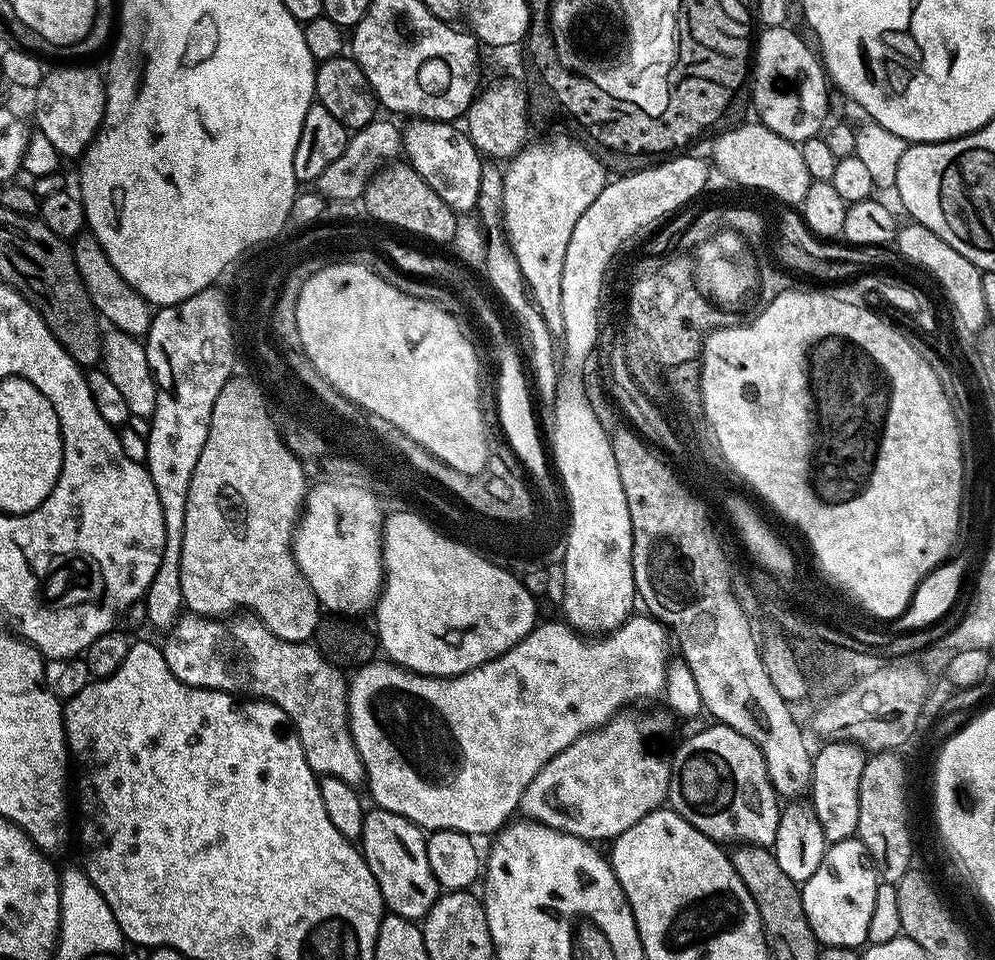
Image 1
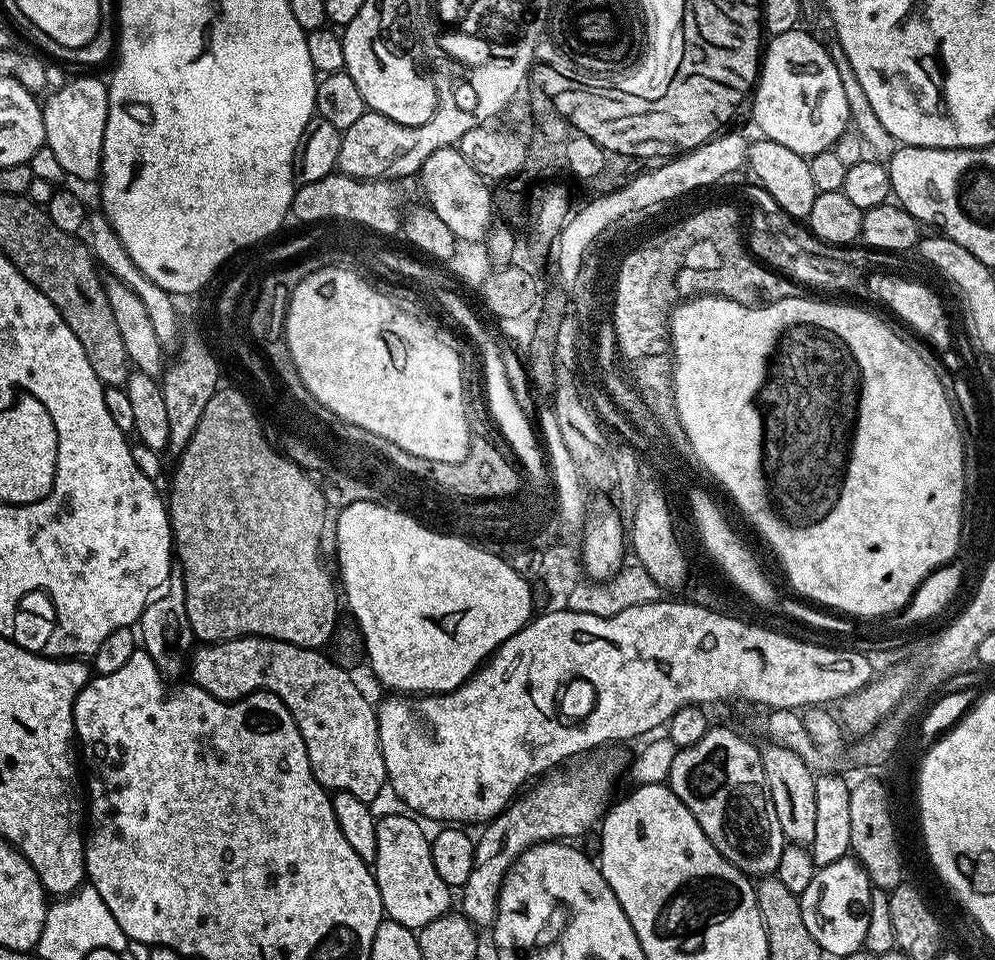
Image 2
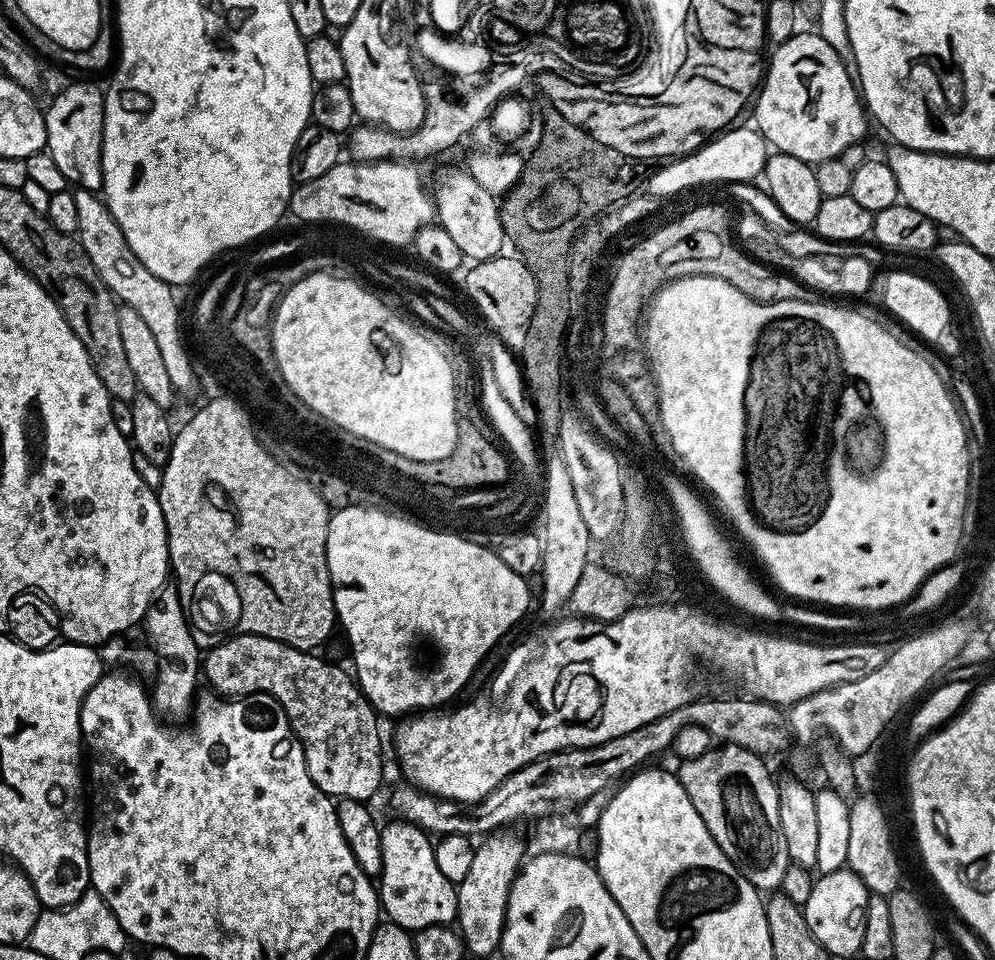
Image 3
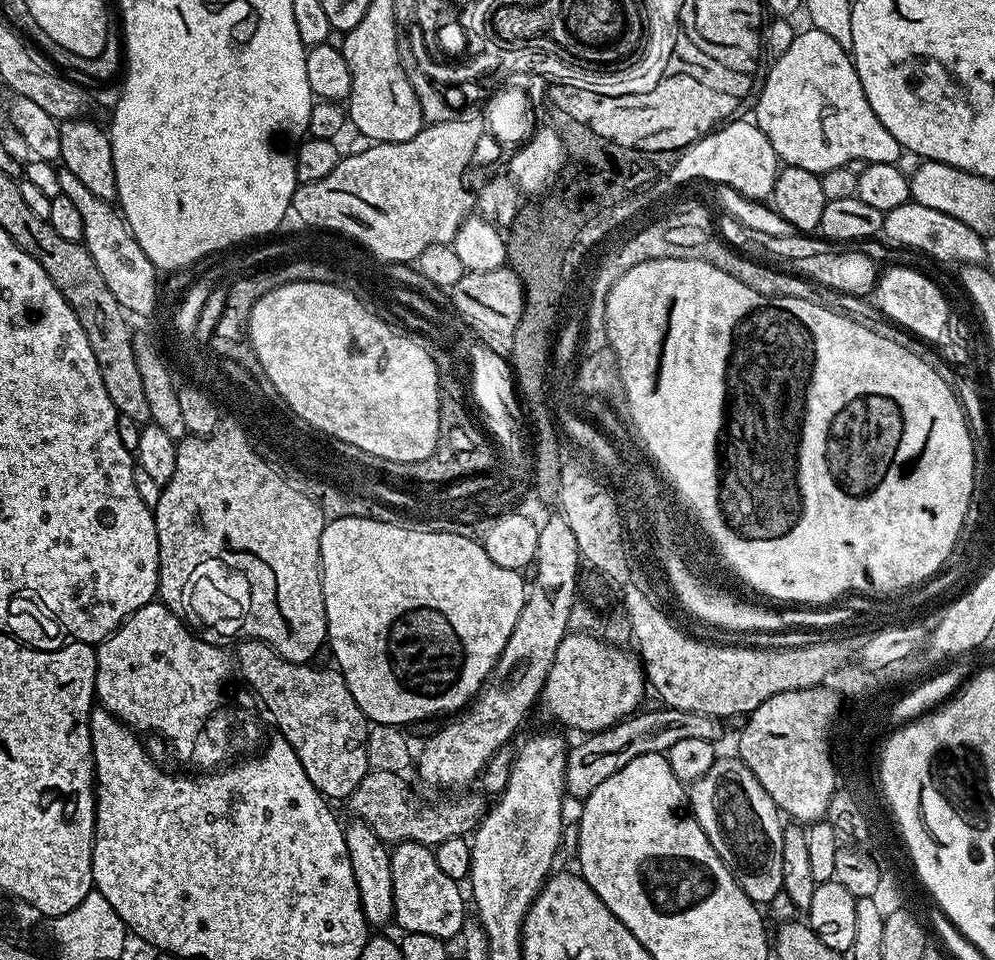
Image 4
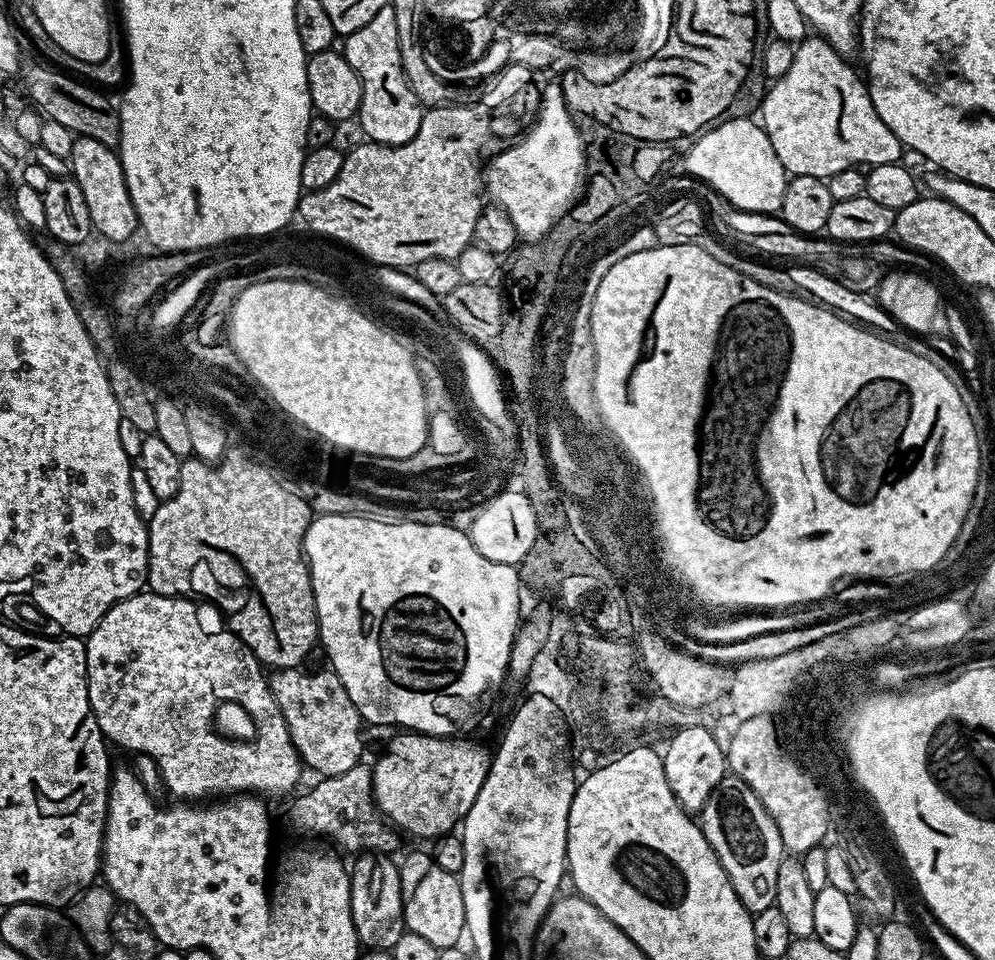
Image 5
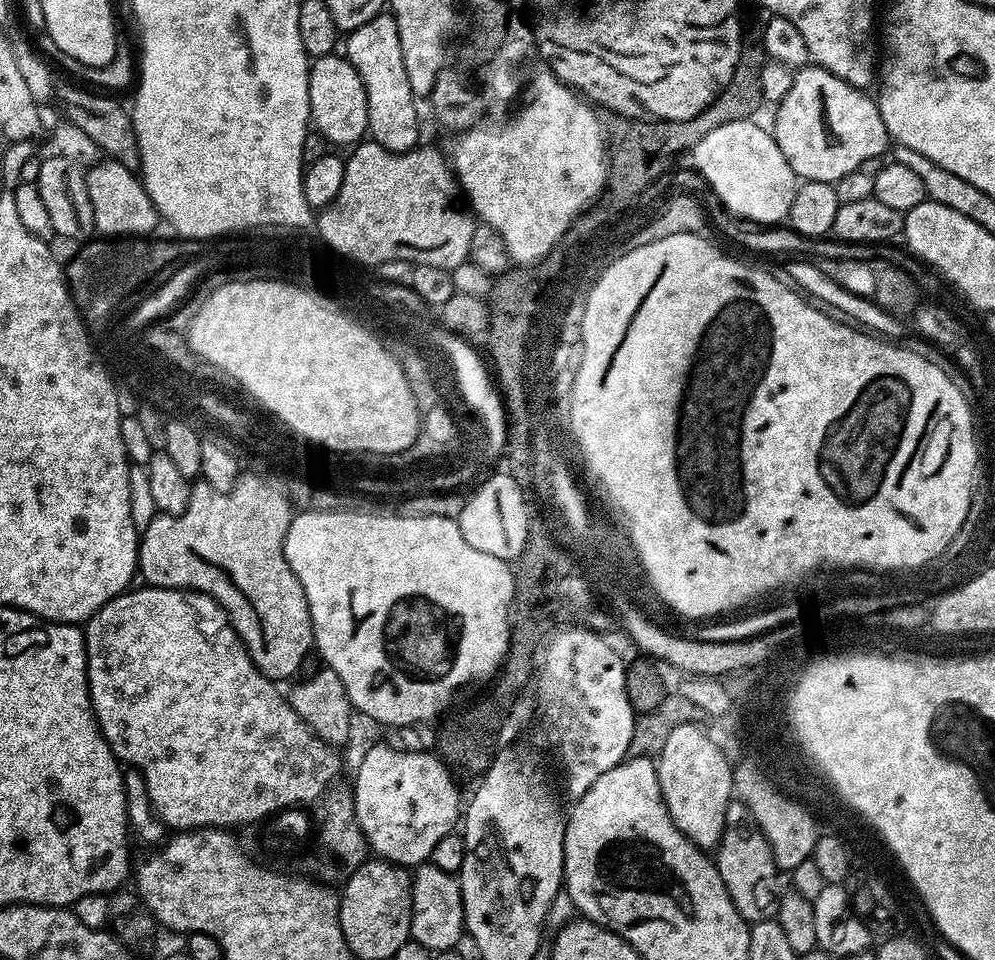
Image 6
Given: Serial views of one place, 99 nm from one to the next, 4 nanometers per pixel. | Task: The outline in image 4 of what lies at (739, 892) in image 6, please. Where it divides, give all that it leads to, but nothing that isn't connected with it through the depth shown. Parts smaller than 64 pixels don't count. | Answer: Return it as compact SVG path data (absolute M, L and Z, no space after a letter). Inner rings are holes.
M718 758L712 763L710 770L706 770L706 774L702 774L702 778L691 781L690 811L702 826L706 838L710 838L710 846L714 846L716 855L722 858L722 862L732 871L738 883L743 886L744 893L758 906L771 905L774 894L782 891L782 842L784 841L785 825L783 823L780 824L780 820L782 821L782 813L780 809L777 808L776 803L770 798L770 794L766 794L766 790L762 790L762 782L758 782L758 778L754 778L754 774L740 759L732 758L732 760L724 760L724 758Z

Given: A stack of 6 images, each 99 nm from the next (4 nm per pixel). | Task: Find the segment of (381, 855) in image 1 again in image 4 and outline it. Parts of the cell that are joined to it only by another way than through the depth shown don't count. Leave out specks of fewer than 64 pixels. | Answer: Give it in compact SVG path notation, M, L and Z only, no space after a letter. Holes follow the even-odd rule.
M402 842L391 849L390 855L395 923L400 923L404 932L434 934L434 938L445 942L451 941L451 936L459 937L464 931L466 896L460 893L457 881L438 870L435 851L426 844Z

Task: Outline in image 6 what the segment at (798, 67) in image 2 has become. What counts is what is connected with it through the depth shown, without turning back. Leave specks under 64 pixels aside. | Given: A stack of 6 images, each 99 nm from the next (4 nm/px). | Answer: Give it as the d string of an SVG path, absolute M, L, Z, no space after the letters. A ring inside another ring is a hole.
M805 66L796 72L786 98L775 105L776 121L770 124L770 131L778 142L778 150L782 150L801 181L835 182L862 159L885 155L890 137L882 122L879 103L868 94L842 82L842 78L825 68Z

